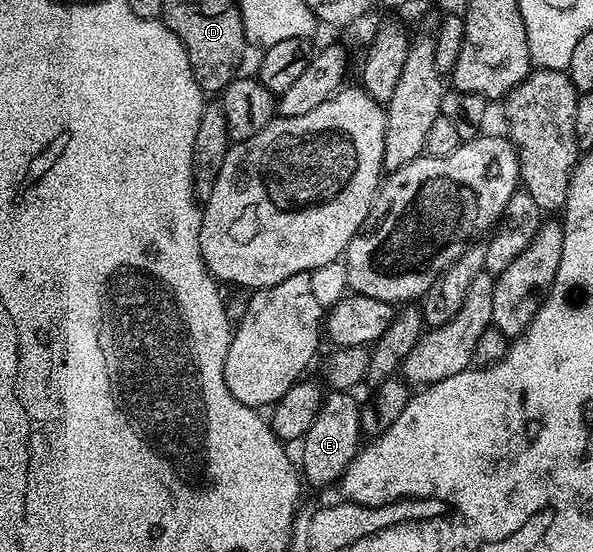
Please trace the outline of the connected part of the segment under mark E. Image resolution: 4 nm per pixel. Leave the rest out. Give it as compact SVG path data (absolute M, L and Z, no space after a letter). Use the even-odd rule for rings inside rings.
M330 391L321 401L321 409L319 414L315 414L315 422L311 422L311 430L307 430L299 444L304 483L308 487L310 484L313 490L337 483L347 466L357 457L362 444L361 408L356 398L349 392Z

